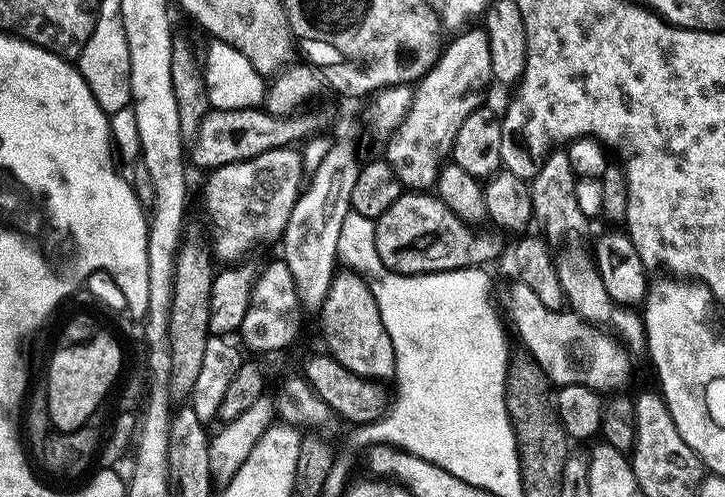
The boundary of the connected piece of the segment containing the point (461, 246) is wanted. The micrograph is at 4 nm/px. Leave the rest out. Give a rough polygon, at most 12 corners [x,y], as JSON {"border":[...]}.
{"border":[[408,190],[376,220],[403,276],[478,268],[500,252],[439,196]]}

